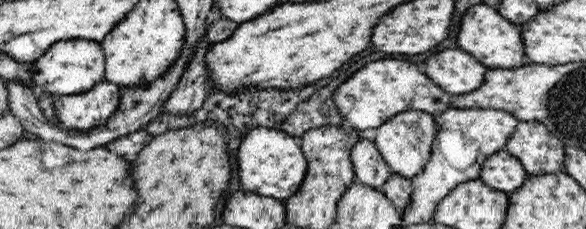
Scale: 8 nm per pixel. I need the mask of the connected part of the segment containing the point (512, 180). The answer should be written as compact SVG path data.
M498 150L483 161L479 169L479 179L491 188L510 193L526 181L527 171L522 162L508 150Z

